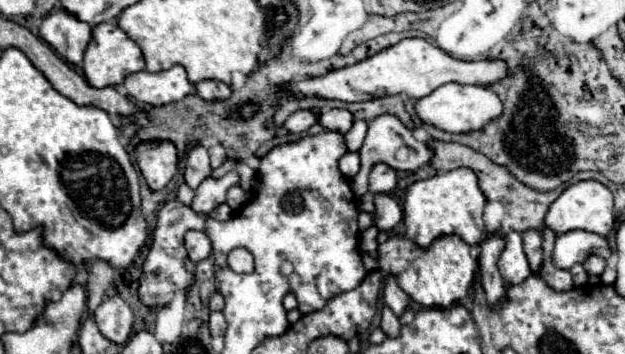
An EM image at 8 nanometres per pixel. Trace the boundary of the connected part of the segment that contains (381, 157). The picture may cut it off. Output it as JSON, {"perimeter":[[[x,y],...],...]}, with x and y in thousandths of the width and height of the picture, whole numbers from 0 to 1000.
{"perimeter":[[[606,325],[603,336],[594,336],[590,342],[590,359],[587,359],[587,381],[584,381],[584,398],[574,421],[574,438],[578,438],[578,477],[574,489],[562,506],[562,534],[571,556],[581,556],[587,545],[587,506],[590,506],[590,489],[600,466],[606,460],[616,460],[622,466],[626,477],[635,477],[635,483],[664,483],[670,472],[680,472],[693,438],[693,427],[686,421],[683,404],[670,404],[661,376],[629,325]]]}

